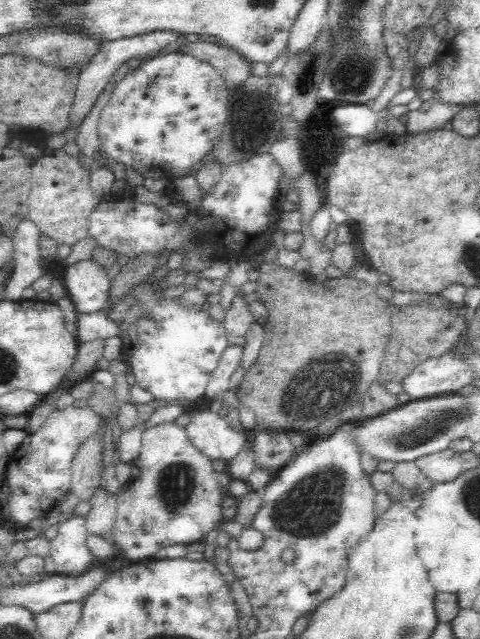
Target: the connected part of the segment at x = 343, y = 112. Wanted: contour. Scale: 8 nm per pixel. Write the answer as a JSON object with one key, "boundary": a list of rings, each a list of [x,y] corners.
{"boundary":[[[342,103],[333,107],[330,115],[349,137],[365,137],[375,129],[377,120],[385,111],[373,112],[366,104]]]}

